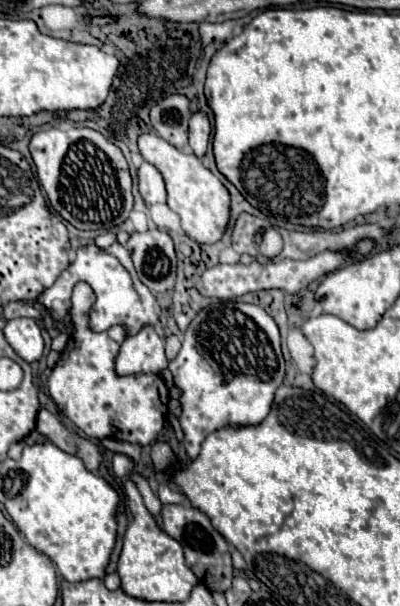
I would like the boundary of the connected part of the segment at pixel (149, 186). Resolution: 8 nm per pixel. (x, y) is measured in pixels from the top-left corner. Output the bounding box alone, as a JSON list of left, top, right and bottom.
[137,163,167,203]

